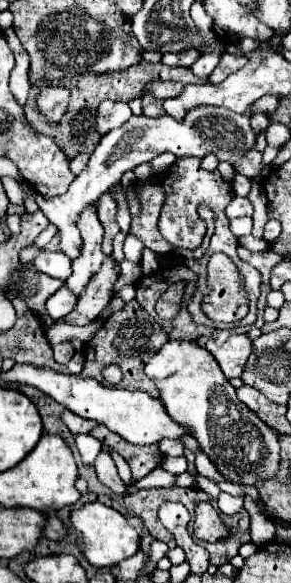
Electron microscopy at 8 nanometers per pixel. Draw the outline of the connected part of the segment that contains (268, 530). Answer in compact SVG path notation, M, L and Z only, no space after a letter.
M249 499L245 501L245 507L251 513L251 541L255 545L265 545L265 543L273 541L273 537L275 537L275 525L265 519L265 517L261 517L255 511L255 507L253 507L253 503Z

